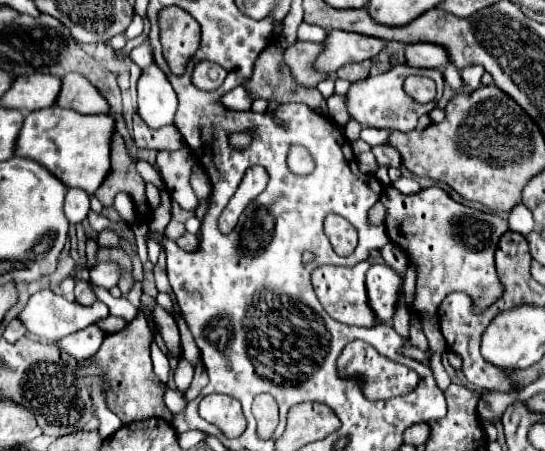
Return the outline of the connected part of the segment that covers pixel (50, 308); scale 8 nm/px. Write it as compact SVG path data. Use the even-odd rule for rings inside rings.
M41 290L37 294L33 294L29 298L29 302L25 304L25 308L21 310L21 314L17 316L19 322L27 328L29 334L45 340L45 342L53 342L55 338L61 338L65 334L71 334L79 328L85 328L89 324L93 324L95 320L104 319L108 316L108 306L103 302L95 302L93 306L85 308L81 304L75 304L75 302L69 302L65 300L63 296L51 292L51 290Z

